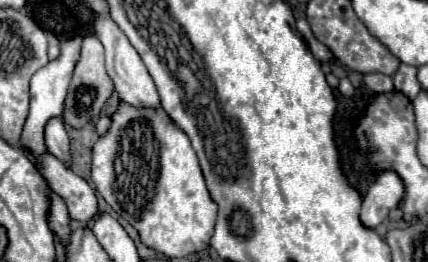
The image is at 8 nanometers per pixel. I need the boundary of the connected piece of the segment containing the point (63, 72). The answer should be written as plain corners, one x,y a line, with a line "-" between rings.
73,35
71,39
61,43
61,53
57,59
49,61
45,67
41,67
33,77
31,77
31,107
29,107
29,117
23,127
21,135
21,145
33,151
35,155
41,155
47,151
45,141
43,141
43,125
47,123
47,117
61,117
63,113
63,101
73,77
73,69
79,61
79,47
81,47
81,37

